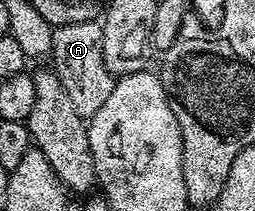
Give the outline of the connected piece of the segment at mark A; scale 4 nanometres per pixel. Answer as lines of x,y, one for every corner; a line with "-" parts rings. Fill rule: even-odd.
97,20
78,22
70,25
54,27
51,42
52,71
57,73
59,82
63,82
63,90
75,106
82,118
91,118
107,102
115,83
112,72
107,70
103,62
103,34

